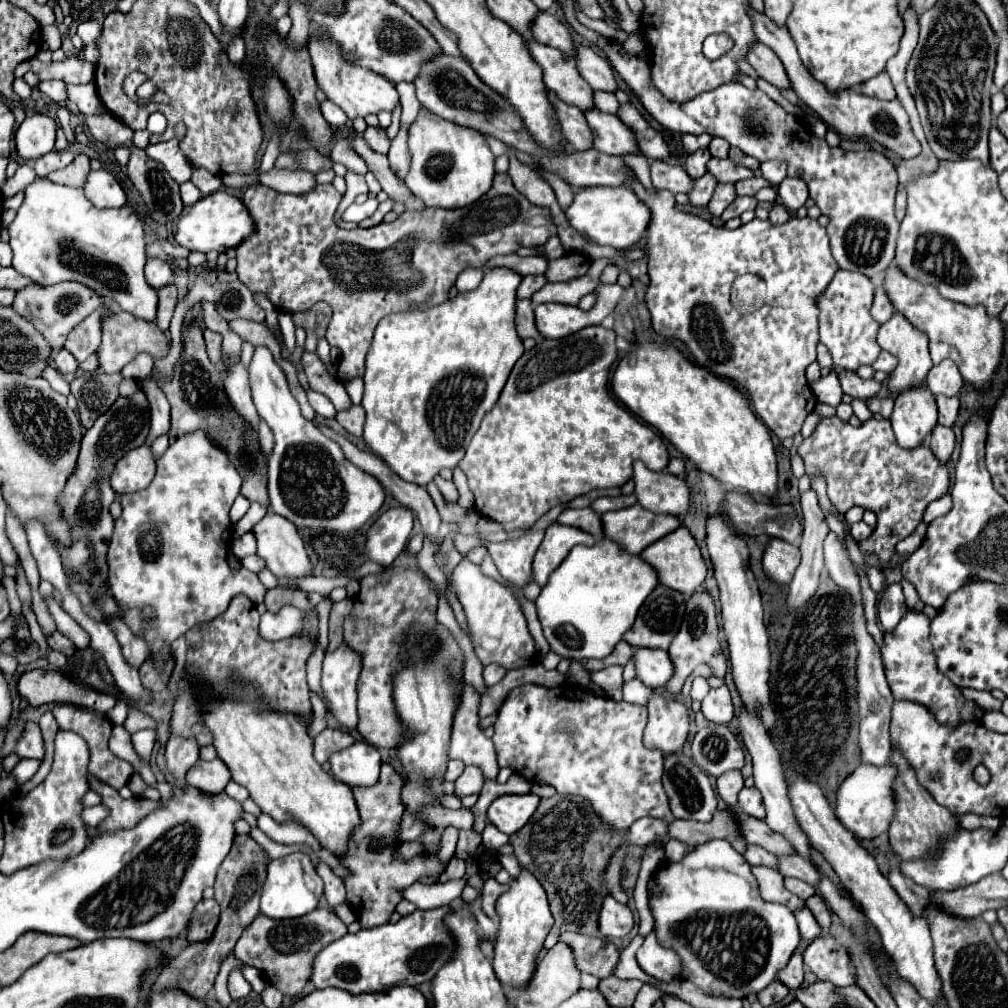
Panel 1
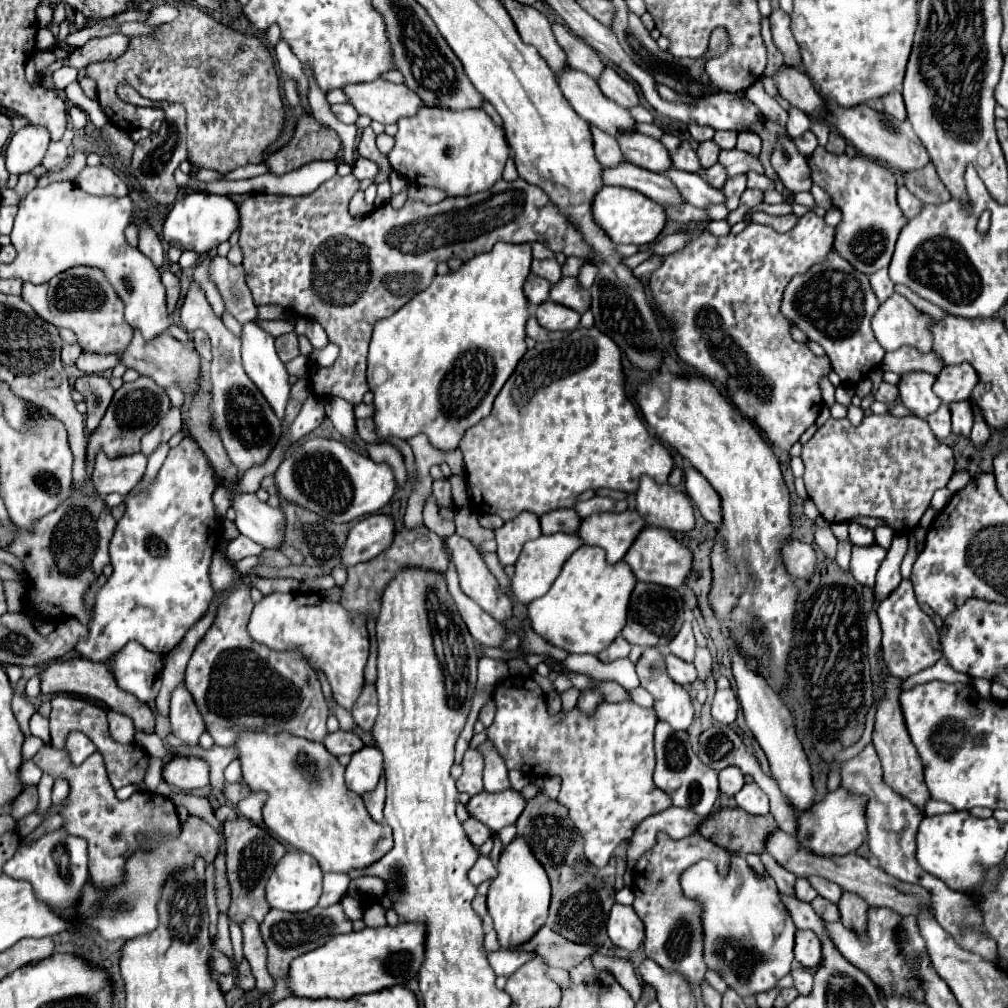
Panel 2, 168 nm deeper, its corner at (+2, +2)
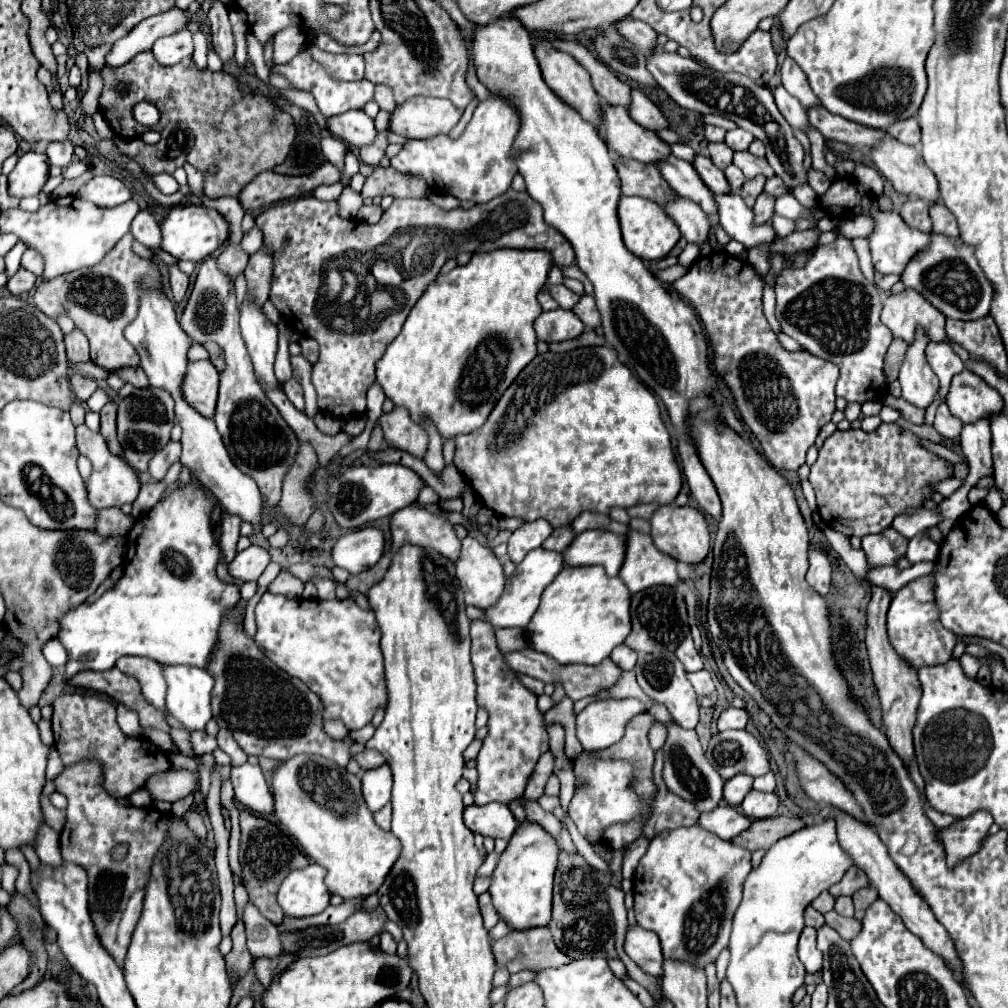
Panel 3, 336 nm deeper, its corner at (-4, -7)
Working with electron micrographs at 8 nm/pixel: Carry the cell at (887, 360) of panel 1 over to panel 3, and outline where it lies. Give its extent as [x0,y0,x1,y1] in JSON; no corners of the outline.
[925,342,964,425]

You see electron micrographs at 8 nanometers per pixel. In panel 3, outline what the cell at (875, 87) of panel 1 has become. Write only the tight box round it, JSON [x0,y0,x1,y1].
[886,118,920,146]

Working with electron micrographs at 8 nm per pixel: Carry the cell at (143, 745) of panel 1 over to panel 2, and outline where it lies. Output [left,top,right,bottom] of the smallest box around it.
[144,755,162,791]

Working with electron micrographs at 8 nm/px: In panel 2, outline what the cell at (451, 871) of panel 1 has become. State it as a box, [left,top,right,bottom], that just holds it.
[464,817,492,847]

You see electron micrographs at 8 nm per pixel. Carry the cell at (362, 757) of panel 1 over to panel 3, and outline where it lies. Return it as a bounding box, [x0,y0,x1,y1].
[362,764,392,812]

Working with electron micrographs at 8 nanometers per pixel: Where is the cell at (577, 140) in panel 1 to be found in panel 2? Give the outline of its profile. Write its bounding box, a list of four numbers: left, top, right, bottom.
[590,125,624,167]

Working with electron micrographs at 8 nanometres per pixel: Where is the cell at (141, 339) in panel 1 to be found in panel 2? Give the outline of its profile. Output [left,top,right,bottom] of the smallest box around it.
[118,331,200,395]

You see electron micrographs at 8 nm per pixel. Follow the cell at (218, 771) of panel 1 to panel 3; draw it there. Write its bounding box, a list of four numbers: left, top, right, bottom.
[144,768,196,802]

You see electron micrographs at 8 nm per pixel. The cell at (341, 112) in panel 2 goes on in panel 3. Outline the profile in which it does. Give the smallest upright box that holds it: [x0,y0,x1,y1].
[326,110,376,148]

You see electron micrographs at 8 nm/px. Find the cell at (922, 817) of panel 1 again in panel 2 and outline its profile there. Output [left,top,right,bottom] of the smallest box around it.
[872,669,930,807]

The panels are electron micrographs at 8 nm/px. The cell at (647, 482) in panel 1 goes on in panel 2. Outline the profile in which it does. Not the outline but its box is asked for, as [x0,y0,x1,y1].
[636,475,694,531]

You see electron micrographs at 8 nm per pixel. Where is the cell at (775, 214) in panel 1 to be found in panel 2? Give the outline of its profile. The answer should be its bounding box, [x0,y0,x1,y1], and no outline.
[752,213,798,233]

